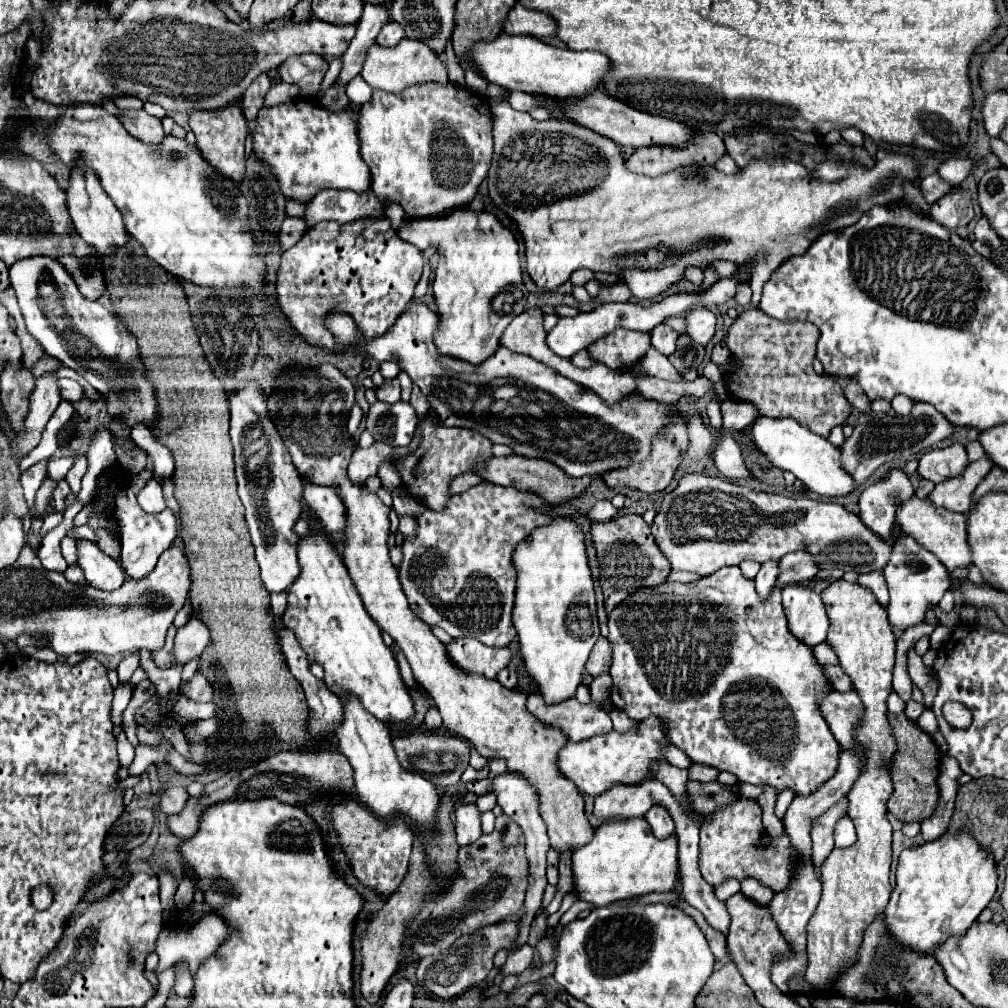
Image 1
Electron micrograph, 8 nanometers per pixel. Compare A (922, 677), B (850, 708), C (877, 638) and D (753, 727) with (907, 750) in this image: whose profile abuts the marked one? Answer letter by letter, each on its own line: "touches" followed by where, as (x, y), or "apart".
A: apart
B: apart
C: touches (893, 760)
D: apart

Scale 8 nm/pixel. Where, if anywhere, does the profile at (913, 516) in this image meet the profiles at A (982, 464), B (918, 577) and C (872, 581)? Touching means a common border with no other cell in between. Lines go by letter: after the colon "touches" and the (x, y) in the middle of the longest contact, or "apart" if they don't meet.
A: touches (945, 507)
B: touches (926, 549)
C: apart

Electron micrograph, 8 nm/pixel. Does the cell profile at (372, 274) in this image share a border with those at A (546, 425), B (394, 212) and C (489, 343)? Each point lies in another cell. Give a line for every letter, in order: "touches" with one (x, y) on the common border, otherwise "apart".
A: touches (357, 327)
B: touches (390, 223)
C: touches (407, 242)

